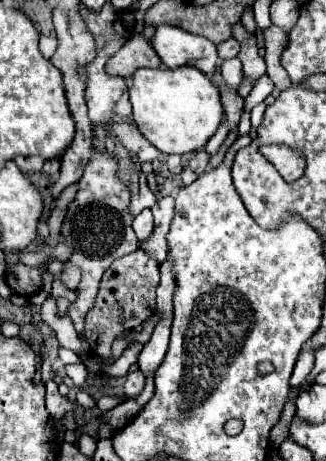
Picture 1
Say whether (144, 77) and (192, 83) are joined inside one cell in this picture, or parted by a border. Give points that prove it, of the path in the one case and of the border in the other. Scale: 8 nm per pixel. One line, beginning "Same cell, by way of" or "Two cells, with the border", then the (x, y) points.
Same cell, by way of (167, 90)

